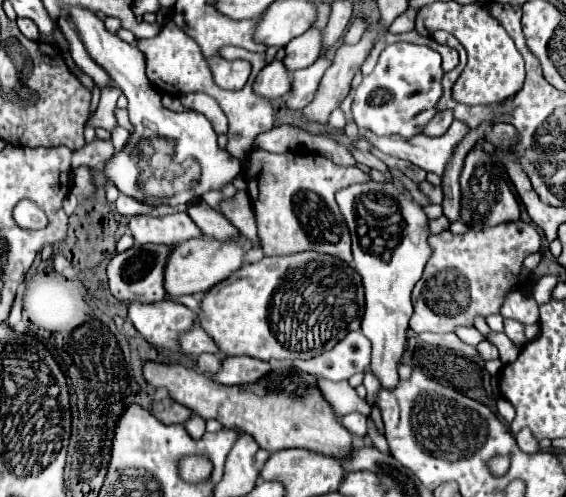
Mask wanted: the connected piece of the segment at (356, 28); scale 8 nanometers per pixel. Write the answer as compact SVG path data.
M364 16L354 18L354 22L350 24L348 32L344 34L344 42L346 42L346 44L356 44L356 42L362 38L362 34L364 34L366 26L368 26L368 20L366 20Z

